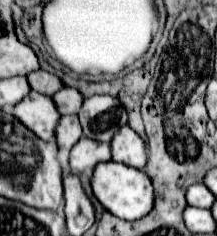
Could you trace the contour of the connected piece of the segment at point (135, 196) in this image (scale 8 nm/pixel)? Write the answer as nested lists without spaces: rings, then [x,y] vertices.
[[[113,160],[101,162],[95,166],[91,176],[91,190],[95,198],[101,202],[101,206],[121,220],[143,218],[153,208],[153,186],[149,182],[149,176],[137,168],[131,168]]]

